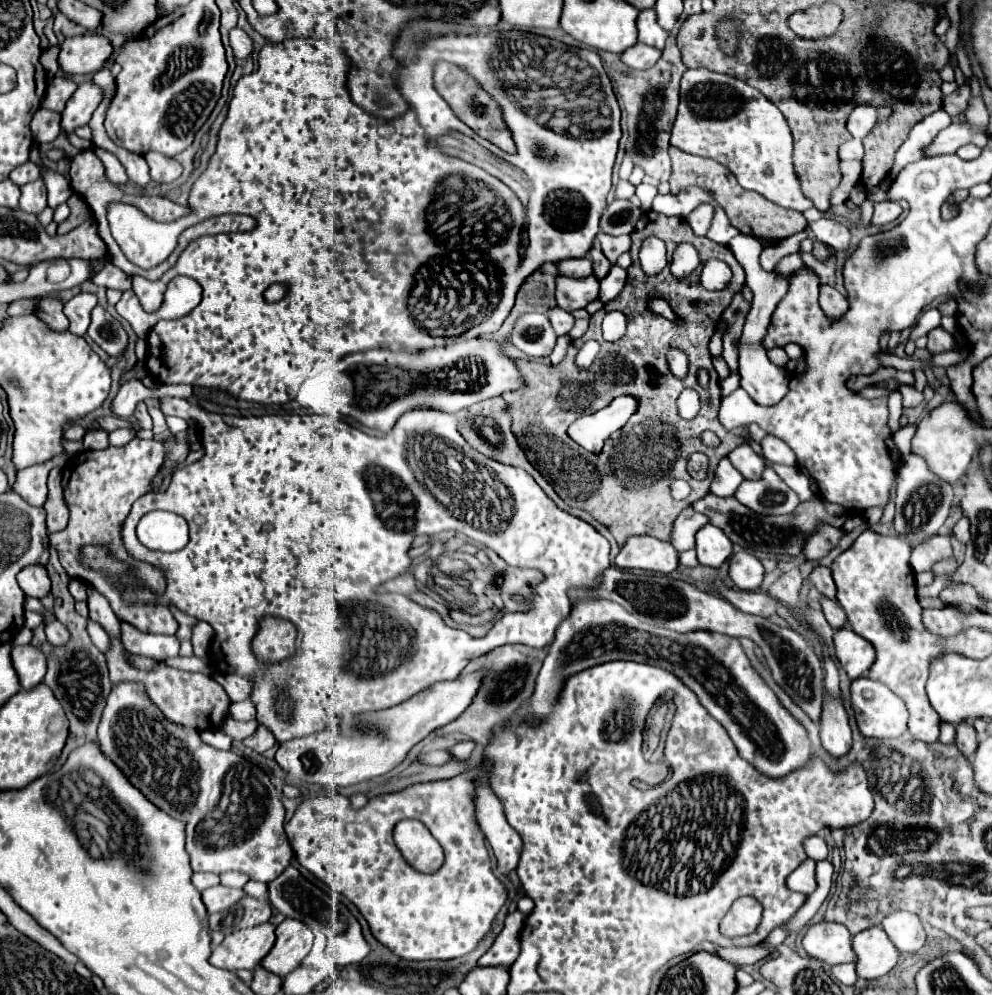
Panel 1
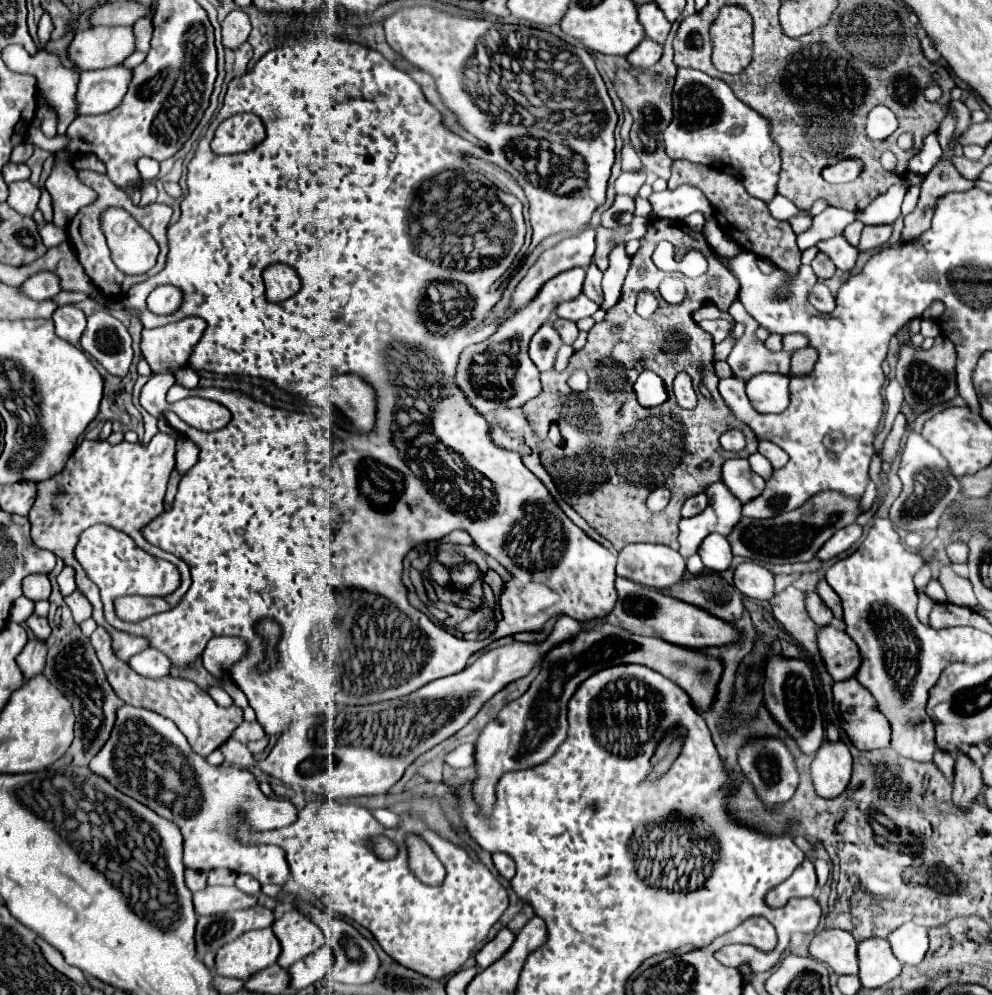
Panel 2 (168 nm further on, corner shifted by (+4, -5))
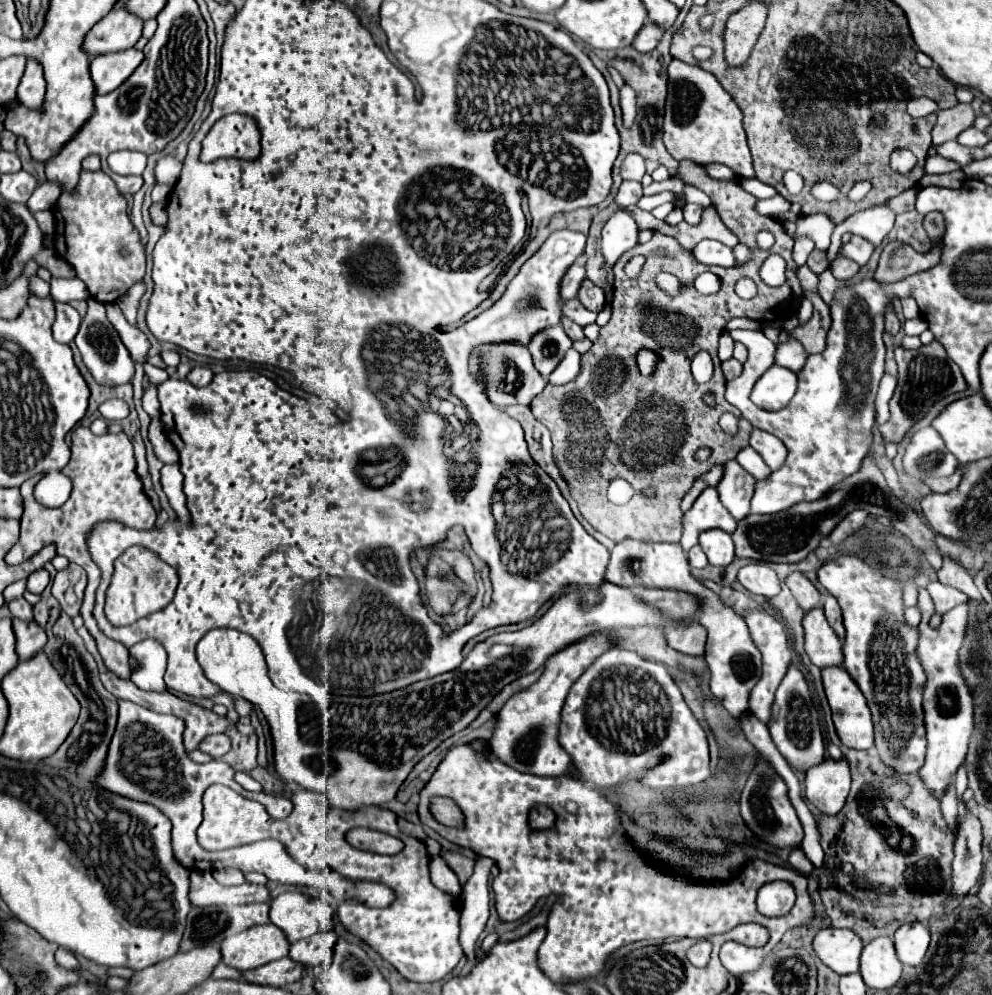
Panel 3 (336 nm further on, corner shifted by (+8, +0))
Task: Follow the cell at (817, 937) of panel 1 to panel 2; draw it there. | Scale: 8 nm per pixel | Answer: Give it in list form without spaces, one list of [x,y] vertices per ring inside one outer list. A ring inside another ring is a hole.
[[[824,928],[814,934],[808,954],[828,964],[836,974],[858,974],[856,942],[852,934],[838,928]]]

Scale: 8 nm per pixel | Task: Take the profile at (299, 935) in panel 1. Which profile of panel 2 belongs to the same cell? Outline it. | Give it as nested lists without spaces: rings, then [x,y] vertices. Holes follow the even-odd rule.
[[[298,910],[286,912],[280,920],[274,922],[272,930],[282,946],[282,952],[278,956],[278,966],[284,968],[290,968],[296,960],[312,954],[324,944],[322,930]]]

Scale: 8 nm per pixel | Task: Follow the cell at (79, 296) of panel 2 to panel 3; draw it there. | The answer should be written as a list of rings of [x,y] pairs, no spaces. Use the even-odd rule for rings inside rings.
[[[34,275],[29,279],[29,288],[40,298],[50,296],[50,284],[40,279],[37,275]]]

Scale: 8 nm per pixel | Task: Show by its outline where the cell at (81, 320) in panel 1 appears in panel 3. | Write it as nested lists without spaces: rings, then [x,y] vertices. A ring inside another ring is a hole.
[[[56,303],[56,321],[54,321],[54,339],[58,343],[72,343],[78,327],[80,327],[80,313],[70,307],[68,303]]]

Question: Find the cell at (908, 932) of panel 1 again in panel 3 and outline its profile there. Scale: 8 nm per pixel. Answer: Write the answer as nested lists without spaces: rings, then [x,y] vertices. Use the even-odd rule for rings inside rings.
[[[906,923],[894,935],[896,955],[904,965],[920,965],[930,943],[930,931],[922,923]]]

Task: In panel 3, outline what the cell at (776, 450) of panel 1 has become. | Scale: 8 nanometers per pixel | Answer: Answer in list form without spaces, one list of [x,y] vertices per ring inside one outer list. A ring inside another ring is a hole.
[[[754,429],[750,435],[750,447],[754,447],[770,469],[780,469],[786,459],[786,447],[778,437],[764,433],[762,429]]]

